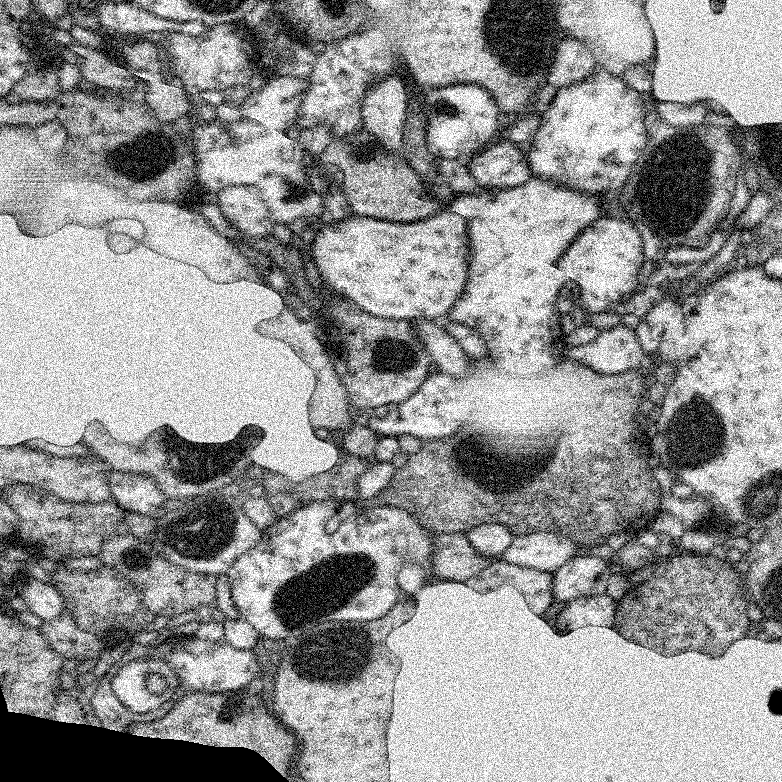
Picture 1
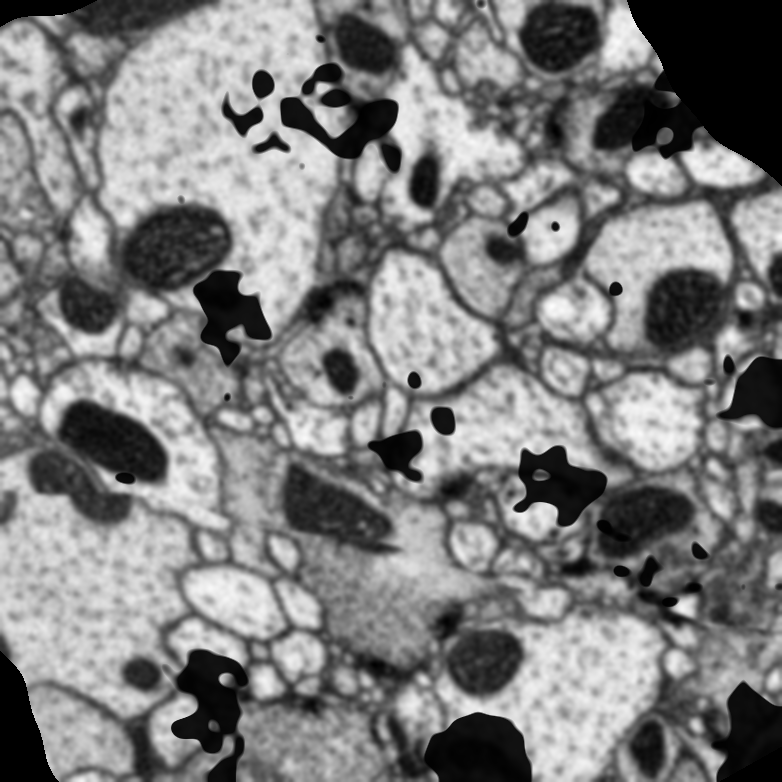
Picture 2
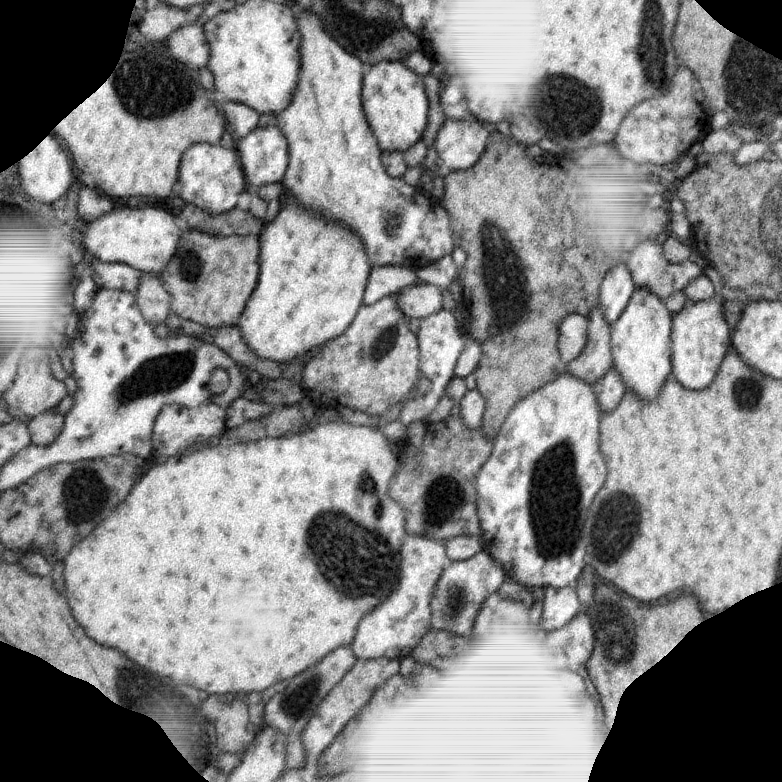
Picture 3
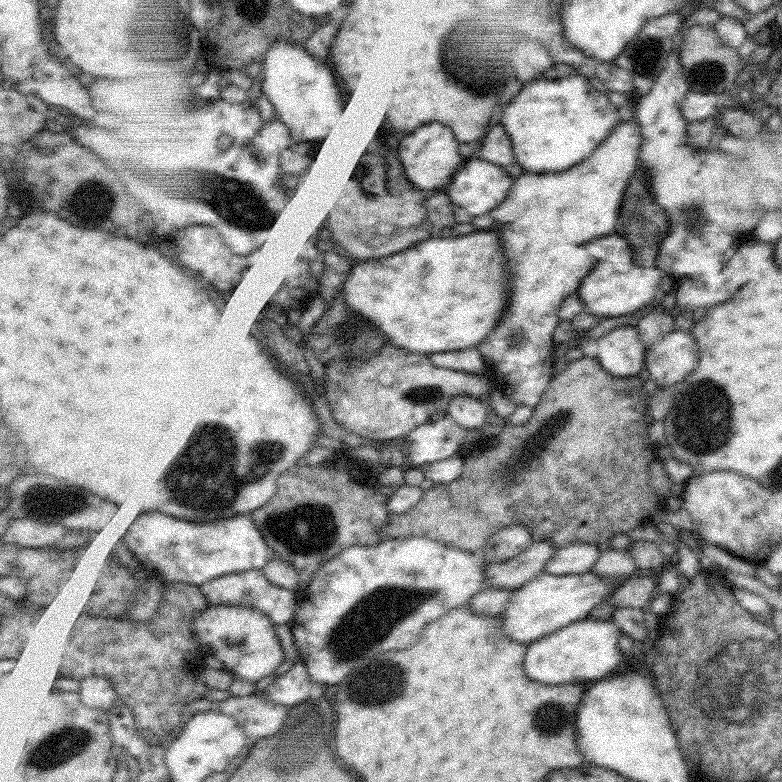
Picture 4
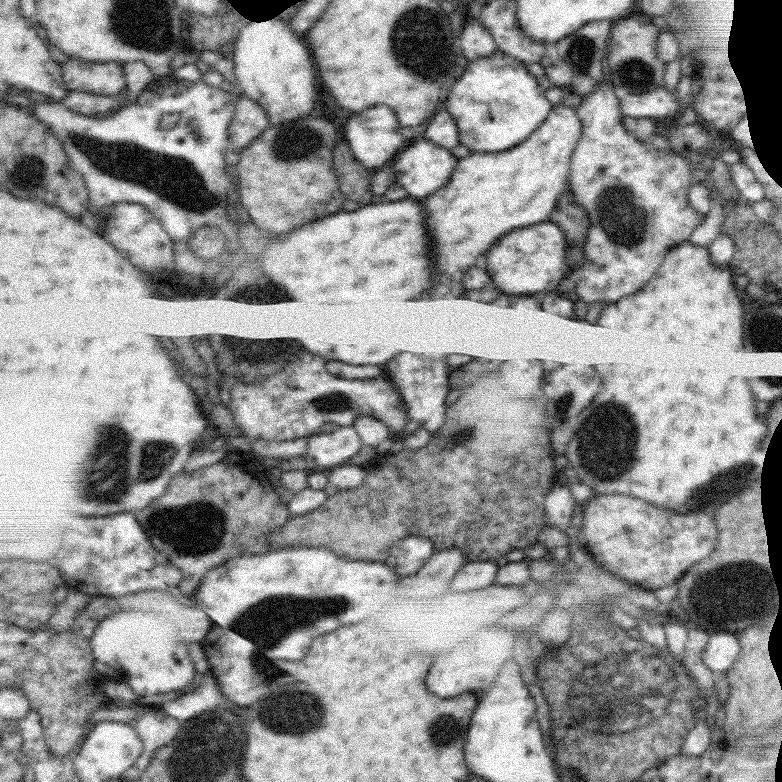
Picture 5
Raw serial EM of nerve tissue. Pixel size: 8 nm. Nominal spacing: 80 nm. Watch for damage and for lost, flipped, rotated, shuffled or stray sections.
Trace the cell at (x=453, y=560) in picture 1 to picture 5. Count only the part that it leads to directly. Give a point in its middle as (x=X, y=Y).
(x=435, y=578)

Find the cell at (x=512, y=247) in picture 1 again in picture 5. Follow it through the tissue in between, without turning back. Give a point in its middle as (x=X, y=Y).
(x=492, y=192)

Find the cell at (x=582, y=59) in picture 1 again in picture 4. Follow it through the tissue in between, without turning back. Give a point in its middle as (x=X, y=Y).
(x=531, y=57)

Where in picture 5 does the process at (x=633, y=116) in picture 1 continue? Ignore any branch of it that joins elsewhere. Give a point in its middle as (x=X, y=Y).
(x=500, y=101)

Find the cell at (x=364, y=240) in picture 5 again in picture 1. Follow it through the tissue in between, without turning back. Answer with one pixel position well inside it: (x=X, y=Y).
(x=414, y=272)

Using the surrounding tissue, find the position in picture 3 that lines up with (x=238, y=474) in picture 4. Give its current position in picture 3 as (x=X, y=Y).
(x=365, y=529)

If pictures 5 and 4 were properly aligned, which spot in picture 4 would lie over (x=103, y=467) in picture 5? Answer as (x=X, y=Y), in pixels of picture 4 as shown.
(x=203, y=464)

